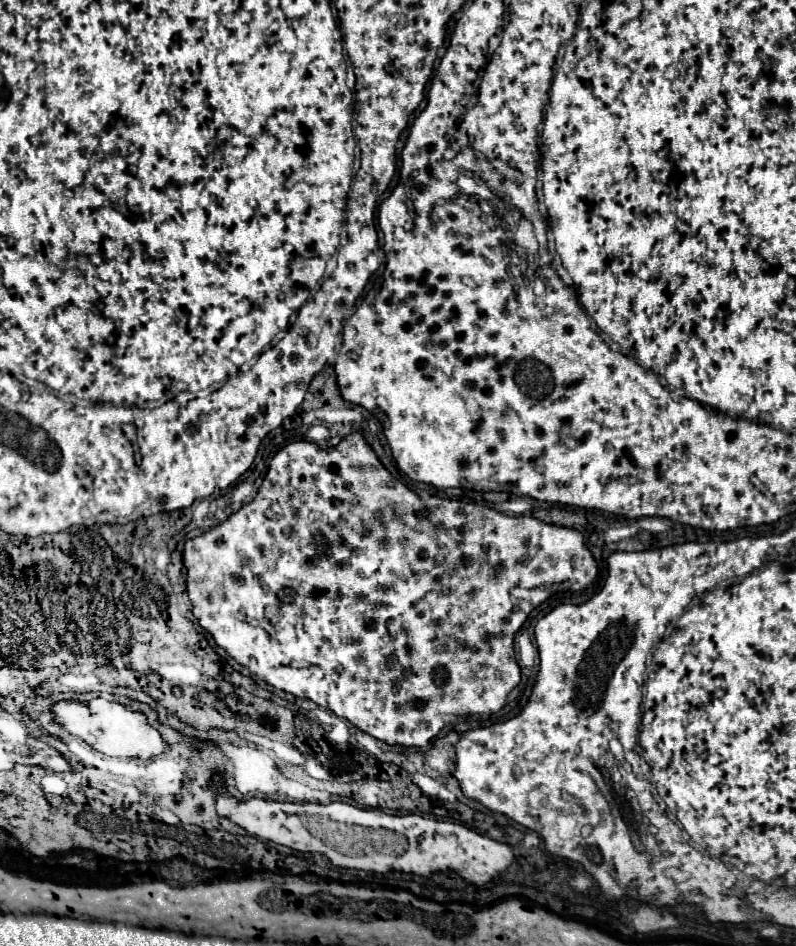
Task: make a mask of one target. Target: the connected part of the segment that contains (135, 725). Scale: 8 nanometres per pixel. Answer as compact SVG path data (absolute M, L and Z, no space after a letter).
M95 697L87 703L79 699L57 701L51 707L51 721L65 727L71 735L83 739L95 751L109 757L137 757L147 761L153 755L161 755L171 749L163 735L147 723L147 715L143 711L131 711L123 703L107 697Z

